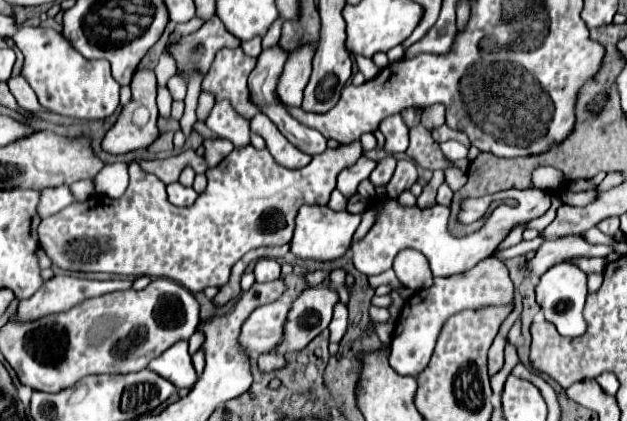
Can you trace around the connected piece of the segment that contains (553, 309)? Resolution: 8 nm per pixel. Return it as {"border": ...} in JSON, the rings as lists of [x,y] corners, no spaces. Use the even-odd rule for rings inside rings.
{"border":[[[572,261],[558,263],[550,267],[542,277],[536,287],[536,301],[544,309],[544,315],[548,321],[552,321],[558,329],[560,335],[564,337],[578,337],[586,331],[586,321],[582,317],[584,311],[584,301],[586,301],[586,273],[576,267]]]}

